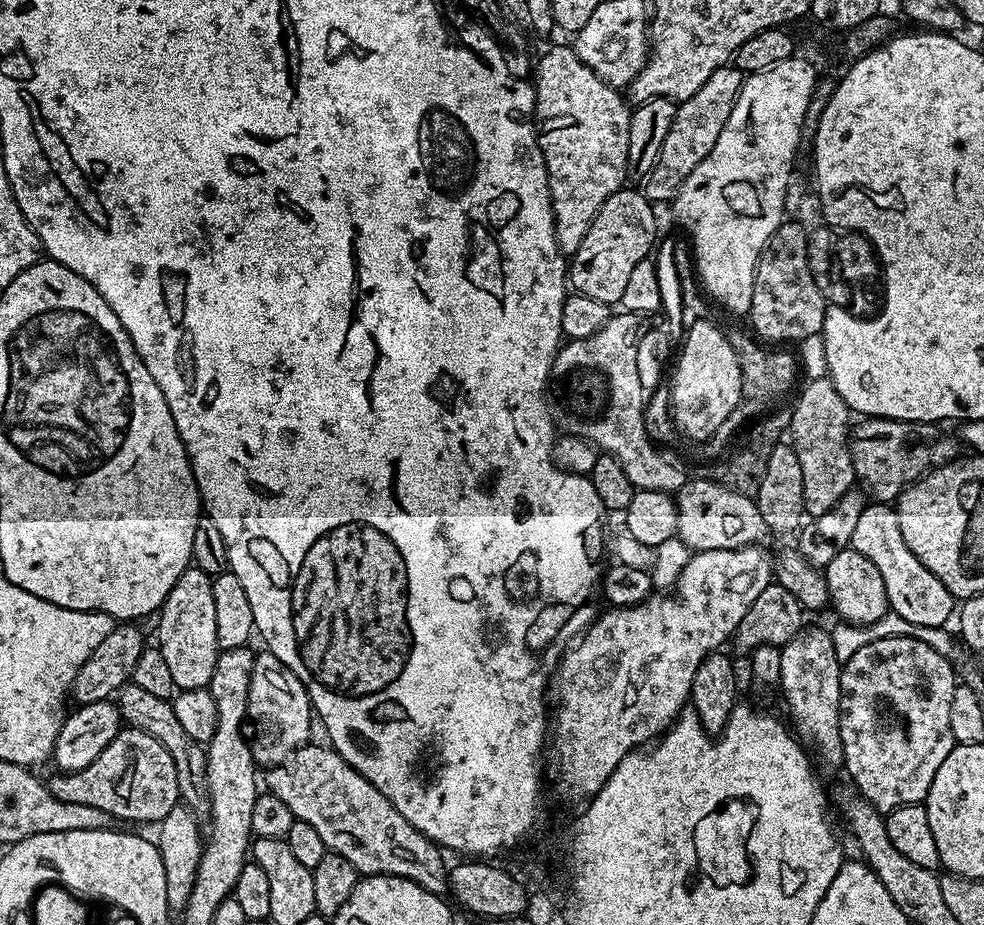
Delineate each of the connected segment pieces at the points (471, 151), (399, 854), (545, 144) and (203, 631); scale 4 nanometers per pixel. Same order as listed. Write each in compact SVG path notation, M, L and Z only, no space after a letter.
M444 104L424 108L420 124L416 124L416 156L420 156L420 168L424 168L428 188L432 188L436 196L452 200L452 204L456 204L456 200L464 200L464 196L472 192L476 176L480 176L480 144L476 144L472 128L468 128L452 108L444 108Z
M307 744L297 749L298 766L273 765L265 789L285 802L293 819L314 826L325 849L346 858L361 877L397 876L418 882L436 896L449 891L445 853L398 813L377 787L362 778L330 746Z
M556 44L540 61L534 64L536 86L536 123L539 128L540 149L546 158L548 185L552 195L552 209L556 218L556 240L565 257L571 258L582 246L586 230L594 222L598 210L615 192L625 187L629 179L628 151L630 150L630 122L633 109L621 93L611 88L582 58L578 58L575 47Z
M189 566L181 574L178 582L166 594L158 619L160 625L156 632L160 635L158 647L162 658L170 665L170 674L174 677L177 689L198 690L207 688L210 674L214 674L214 662L221 651L214 627L214 586L212 577L202 569Z

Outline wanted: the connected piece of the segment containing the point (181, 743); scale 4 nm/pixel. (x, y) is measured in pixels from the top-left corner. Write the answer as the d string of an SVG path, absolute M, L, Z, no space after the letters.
M129 682L115 693L114 703L120 712L120 719L125 725L158 738L158 742L162 742L162 746L166 746L166 750L170 750L170 758L174 758L174 770L178 772L178 790L181 801L197 814L207 813L208 779L206 778L205 749L201 745L195 744L186 734L186 730L182 730L178 718L174 715L172 701L158 698L156 695L142 690L142 686Z

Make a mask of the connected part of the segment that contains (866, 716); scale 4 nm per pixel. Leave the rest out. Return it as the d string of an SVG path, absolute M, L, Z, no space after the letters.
M887 636L881 640L870 642L862 646L853 656L843 661L840 670L840 729L842 730L842 746L844 747L843 767L848 768L848 776L860 795L865 796L876 807L885 814L898 806L907 804L918 804L928 799L928 791L934 782L934 774L938 774L938 766L946 762L946 754L954 746L952 731L950 730L950 702L954 699L954 690L958 686L958 672L953 661L948 656L943 656L934 651L926 642L918 642L909 636Z

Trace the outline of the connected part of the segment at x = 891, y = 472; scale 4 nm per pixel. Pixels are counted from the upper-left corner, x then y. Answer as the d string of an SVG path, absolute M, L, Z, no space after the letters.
M864 418L861 424L851 429L850 447L852 449L852 465L856 471L859 487L873 501L882 504L892 504L899 500L900 495L911 484L916 483L923 476L933 472L935 468L946 466L952 460L959 460L962 456L962 444L955 435L943 436L937 425L923 420L882 420L879 418Z

